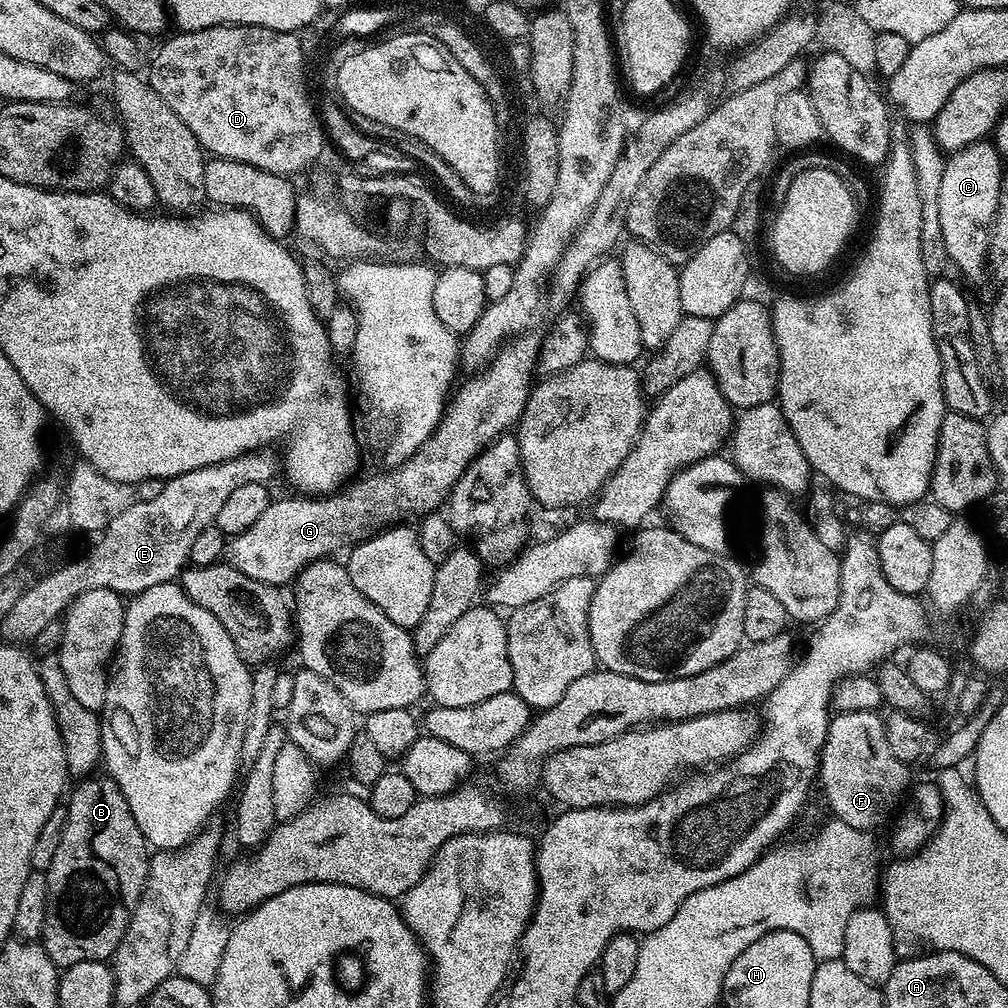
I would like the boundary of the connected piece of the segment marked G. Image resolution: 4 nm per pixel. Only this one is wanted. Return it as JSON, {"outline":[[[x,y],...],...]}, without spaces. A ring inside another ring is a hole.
{"outline":[[[532,335],[513,336],[511,340],[501,344],[500,351],[483,368],[469,375],[472,377],[461,388],[459,385],[455,389],[440,419],[440,425],[432,431],[429,440],[422,442],[422,446],[414,455],[406,458],[406,462],[396,468],[380,470],[377,476],[368,476],[357,484],[349,483],[346,492],[342,490],[323,498],[305,498],[300,494],[292,494],[296,496],[288,496],[285,500],[273,499],[253,525],[242,534],[227,537],[223,559],[230,566],[234,566],[234,570],[242,570],[246,578],[254,578],[254,582],[266,582],[273,586],[291,585],[313,560],[331,557],[336,554],[332,552],[338,551],[343,544],[355,546],[373,533],[383,532],[385,528],[400,526],[437,511],[447,501],[453,486],[458,482],[458,478],[462,478],[473,458],[487,444],[493,444],[498,437],[519,425],[528,395],[534,387],[532,372],[537,371],[536,359],[542,341],[539,335]]]}

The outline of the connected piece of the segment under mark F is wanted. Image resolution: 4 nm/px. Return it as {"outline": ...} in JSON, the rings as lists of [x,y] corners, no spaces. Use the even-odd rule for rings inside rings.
{"outline":[[[849,710],[833,715],[828,721],[828,737],[820,752],[819,787],[824,787],[828,808],[833,817],[846,826],[876,830],[897,811],[902,797],[909,791],[909,765],[890,754],[886,730],[879,711]]]}

